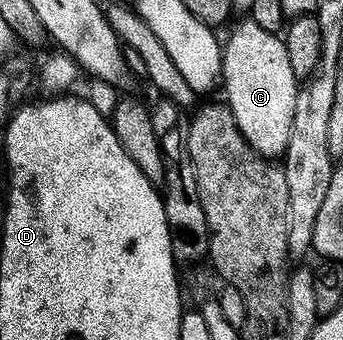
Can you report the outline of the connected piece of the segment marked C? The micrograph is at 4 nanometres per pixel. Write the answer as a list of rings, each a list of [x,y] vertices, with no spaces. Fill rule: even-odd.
[[[241,18],[237,20],[238,24],[229,32],[229,37],[224,37],[223,51],[221,53],[221,80],[223,88],[225,84],[224,99],[229,105],[231,114],[235,118],[235,122],[239,126],[239,130],[247,138],[247,142],[252,146],[260,156],[266,158],[281,158],[284,157],[285,147],[287,146],[287,138],[291,134],[291,118],[295,114],[295,98],[297,97],[297,89],[299,87],[299,77],[295,74],[295,70],[291,66],[291,62],[287,62],[287,46],[284,39],[276,32],[268,32],[263,30],[259,25],[256,25],[250,18]]]

